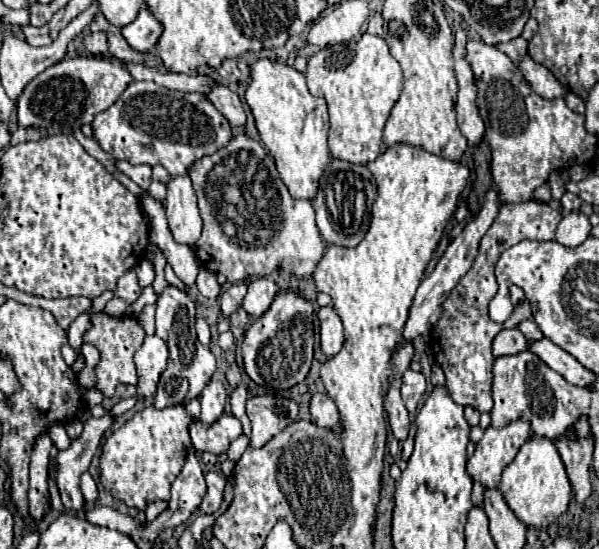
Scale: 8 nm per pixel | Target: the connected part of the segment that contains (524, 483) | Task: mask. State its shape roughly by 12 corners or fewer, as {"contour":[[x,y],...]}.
{"contour":[[530,437],[500,491],[536,529],[568,509],[572,483],[550,439]]}

